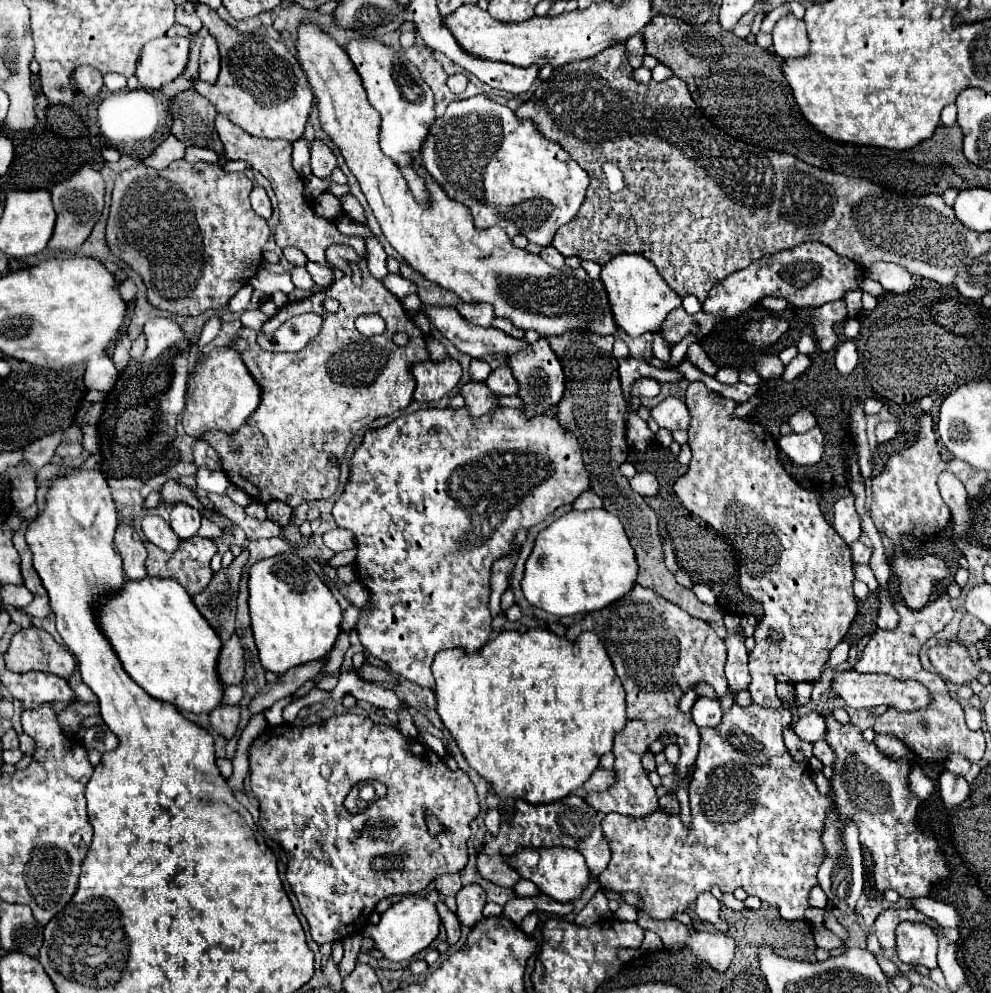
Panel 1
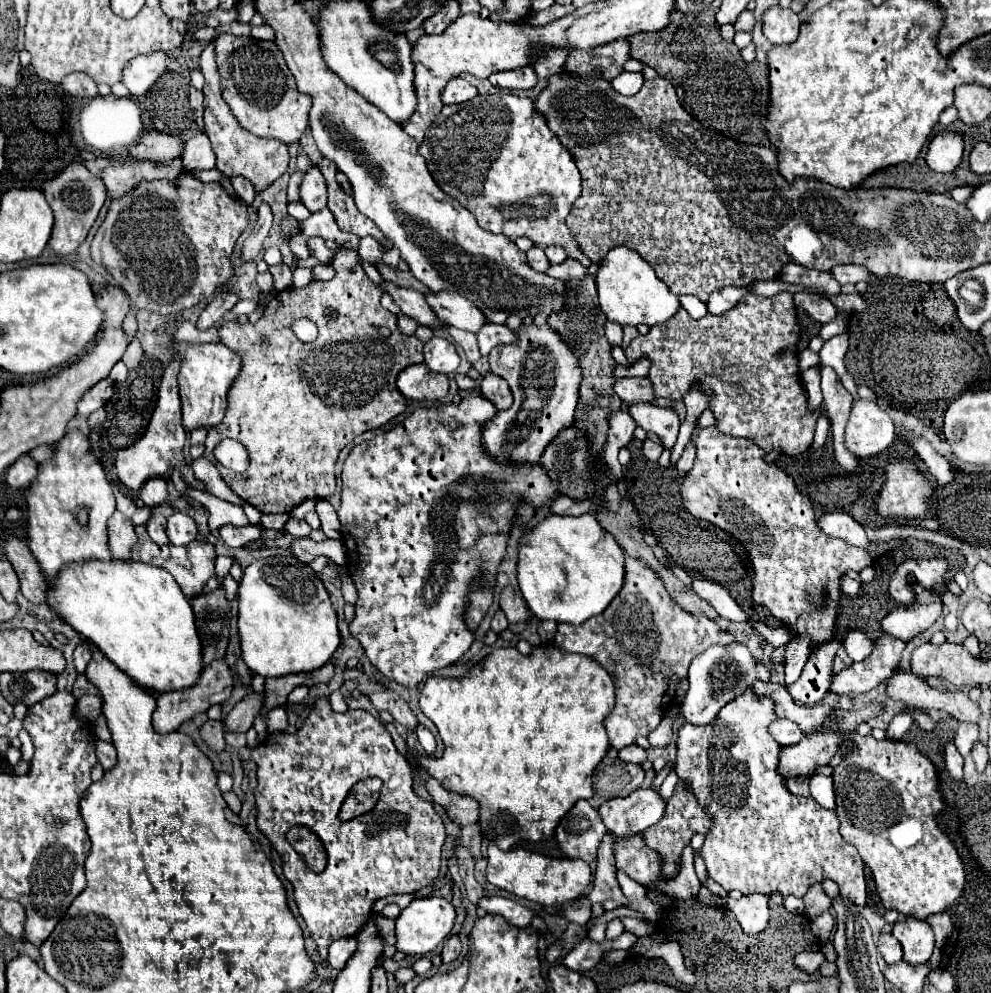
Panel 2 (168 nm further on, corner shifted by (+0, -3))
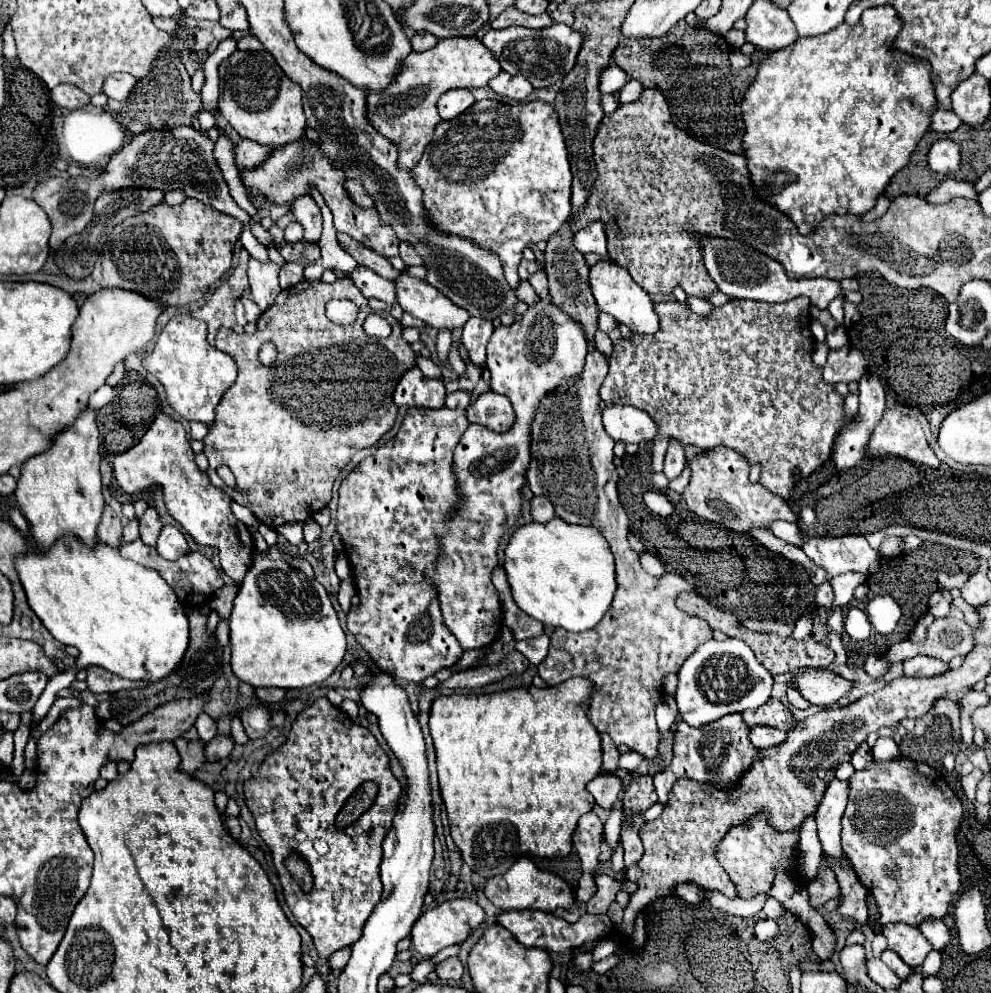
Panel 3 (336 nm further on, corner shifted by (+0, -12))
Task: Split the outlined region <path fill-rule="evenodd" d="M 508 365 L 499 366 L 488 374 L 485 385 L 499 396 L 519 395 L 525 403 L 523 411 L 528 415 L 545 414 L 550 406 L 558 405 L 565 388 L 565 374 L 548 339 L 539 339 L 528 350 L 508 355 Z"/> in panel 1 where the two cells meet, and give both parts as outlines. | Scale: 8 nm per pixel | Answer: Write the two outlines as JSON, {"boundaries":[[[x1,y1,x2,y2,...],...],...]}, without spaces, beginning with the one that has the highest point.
{"boundaries":[[[539,339,528,350,508,355,508,366,519,382,519,397,525,403,523,411,528,415,545,414,550,406,558,405,565,388,565,374,548,339]],[[499,366,488,374,485,385,499,396,515,396,519,393,519,382,510,366]]]}

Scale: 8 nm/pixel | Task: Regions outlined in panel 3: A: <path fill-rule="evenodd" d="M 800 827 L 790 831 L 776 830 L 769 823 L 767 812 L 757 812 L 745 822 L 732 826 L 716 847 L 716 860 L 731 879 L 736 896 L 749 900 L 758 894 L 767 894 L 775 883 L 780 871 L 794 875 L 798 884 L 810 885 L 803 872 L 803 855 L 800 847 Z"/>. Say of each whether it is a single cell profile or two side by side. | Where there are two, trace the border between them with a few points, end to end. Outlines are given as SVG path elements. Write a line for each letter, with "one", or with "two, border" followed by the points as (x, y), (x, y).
A: one

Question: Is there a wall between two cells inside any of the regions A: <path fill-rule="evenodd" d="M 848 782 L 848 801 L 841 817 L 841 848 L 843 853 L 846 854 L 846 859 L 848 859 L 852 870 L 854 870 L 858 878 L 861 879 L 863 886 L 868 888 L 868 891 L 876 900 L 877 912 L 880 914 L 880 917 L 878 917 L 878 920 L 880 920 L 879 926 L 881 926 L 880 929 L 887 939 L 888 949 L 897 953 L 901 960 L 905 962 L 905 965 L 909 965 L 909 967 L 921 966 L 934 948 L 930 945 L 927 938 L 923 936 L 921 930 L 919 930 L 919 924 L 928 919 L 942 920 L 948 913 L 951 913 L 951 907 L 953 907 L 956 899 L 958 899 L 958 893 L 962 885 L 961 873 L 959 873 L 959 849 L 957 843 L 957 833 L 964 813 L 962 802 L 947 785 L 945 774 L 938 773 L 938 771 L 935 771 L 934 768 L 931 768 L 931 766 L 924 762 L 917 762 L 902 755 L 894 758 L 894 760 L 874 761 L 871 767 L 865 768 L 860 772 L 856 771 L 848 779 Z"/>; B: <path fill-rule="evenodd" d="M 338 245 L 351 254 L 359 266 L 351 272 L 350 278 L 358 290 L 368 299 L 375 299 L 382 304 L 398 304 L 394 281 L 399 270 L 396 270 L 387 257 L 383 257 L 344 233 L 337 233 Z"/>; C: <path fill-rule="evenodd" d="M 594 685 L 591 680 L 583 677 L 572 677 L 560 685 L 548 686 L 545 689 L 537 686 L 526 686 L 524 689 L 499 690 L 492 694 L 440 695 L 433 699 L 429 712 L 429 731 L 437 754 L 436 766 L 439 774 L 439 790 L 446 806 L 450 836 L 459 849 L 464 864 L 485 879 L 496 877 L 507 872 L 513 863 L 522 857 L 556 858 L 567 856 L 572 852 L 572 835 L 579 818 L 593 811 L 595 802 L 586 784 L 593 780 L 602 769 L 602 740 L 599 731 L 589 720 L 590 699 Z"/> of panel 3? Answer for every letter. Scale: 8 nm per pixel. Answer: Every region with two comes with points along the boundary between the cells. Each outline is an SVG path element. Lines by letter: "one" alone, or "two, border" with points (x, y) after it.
A: two, border (881, 927), (886, 923), (897, 921), (918, 927)
B: two, border (359, 266), (367, 267), (393, 281)
C: one

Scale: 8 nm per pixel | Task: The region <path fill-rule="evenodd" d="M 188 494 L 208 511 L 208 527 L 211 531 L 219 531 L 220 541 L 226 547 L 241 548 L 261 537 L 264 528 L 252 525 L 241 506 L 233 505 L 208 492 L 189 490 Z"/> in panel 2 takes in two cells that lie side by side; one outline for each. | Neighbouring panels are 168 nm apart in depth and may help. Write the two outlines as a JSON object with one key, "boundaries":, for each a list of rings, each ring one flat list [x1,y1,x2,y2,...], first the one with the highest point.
{"boundaries":[[[189,490,188,494,197,504,208,511,208,527,211,531,219,530,224,525,239,528,251,524,245,516,243,508,239,505,233,505,212,493,199,490]],[[249,524,244,527,233,527,232,525,224,525,219,528,220,541,226,547,241,548,243,545,250,543,253,540,258,540,261,537,261,532,264,528,258,525]]]}

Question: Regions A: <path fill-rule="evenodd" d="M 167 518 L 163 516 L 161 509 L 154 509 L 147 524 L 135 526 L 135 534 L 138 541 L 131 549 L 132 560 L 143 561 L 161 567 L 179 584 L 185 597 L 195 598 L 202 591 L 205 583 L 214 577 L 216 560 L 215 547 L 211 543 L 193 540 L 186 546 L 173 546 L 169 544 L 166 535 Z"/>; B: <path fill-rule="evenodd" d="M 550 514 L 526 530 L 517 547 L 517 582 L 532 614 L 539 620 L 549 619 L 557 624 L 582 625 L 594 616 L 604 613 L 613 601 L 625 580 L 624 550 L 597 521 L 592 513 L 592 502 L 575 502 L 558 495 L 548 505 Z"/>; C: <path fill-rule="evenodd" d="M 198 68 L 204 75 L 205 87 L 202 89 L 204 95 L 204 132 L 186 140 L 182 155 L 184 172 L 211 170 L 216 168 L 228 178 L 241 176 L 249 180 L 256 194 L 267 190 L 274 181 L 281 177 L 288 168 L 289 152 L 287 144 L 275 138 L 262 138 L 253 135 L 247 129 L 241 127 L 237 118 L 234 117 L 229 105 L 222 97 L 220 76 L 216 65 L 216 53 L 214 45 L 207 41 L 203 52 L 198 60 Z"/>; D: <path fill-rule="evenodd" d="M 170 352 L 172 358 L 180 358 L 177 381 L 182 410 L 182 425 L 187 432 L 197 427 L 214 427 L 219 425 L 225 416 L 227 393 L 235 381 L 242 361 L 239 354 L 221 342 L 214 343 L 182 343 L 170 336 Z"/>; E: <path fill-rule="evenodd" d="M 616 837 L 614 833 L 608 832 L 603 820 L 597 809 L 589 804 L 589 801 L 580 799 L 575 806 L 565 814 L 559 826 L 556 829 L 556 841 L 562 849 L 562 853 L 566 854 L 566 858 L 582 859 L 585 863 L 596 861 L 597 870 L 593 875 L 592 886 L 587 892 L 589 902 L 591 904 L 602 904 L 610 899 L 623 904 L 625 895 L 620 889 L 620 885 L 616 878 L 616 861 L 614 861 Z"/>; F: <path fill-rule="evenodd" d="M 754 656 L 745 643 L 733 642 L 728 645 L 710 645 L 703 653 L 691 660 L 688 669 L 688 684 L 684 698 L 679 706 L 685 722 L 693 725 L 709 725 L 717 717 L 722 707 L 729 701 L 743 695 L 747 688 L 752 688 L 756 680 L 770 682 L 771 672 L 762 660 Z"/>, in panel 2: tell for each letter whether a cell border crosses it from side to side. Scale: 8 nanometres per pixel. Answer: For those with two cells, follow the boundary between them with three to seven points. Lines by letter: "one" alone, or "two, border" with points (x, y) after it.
A: two, border (144, 525), (148, 535), (158, 544), (168, 542)
B: two, border (591, 512), (588, 511), (577, 515), (550, 514)
C: two, border (203, 132), (211, 143), (216, 167)
D: one
E: two, border (608, 832), (600, 839), (596, 860)
F: one

